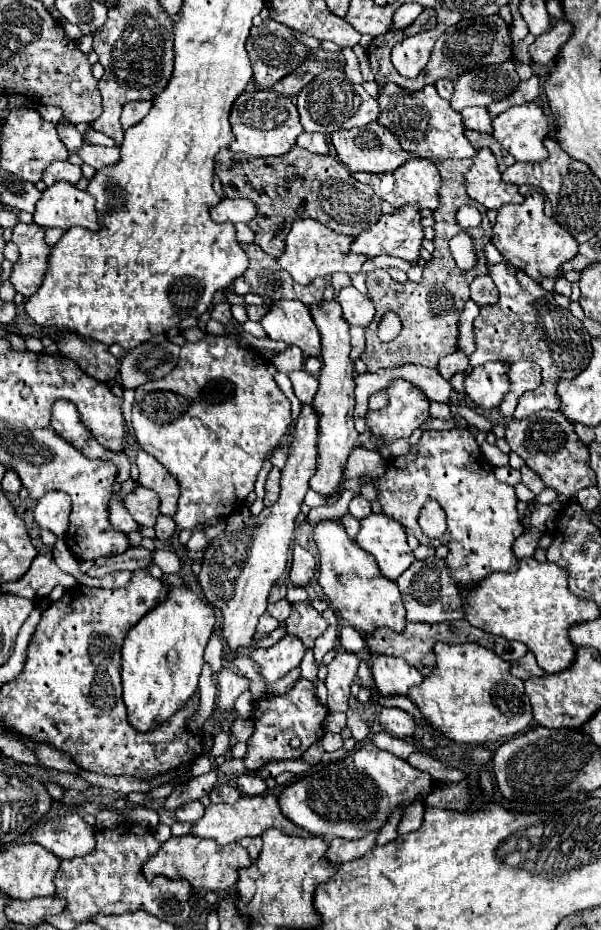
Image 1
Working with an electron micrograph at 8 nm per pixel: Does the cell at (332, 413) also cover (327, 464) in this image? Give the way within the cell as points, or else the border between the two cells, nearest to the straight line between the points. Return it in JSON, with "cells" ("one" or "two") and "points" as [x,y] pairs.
{"cells":"one","points":[[331,439]]}

